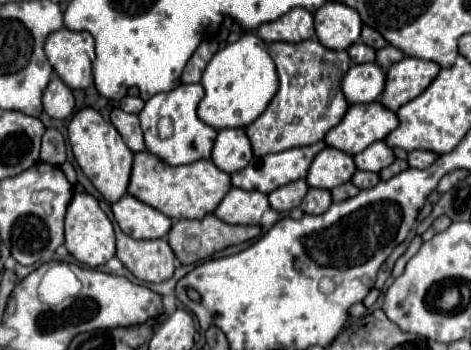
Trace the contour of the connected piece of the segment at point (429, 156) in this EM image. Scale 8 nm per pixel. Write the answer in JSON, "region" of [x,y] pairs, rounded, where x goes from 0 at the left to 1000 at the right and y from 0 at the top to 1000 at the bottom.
{"region":[[[873,431],[868,437],[868,477],[881,477],[881,483],[907,483],[915,477],[924,460],[928,460],[928,437],[919,431]]]}

